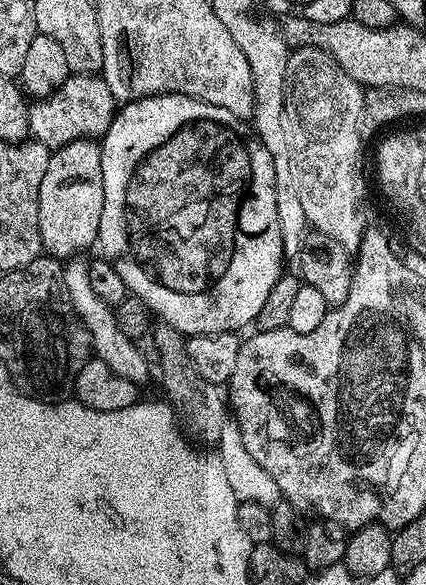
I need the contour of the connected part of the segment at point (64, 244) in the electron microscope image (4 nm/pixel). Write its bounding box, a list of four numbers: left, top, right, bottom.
[38,138,102,260]

